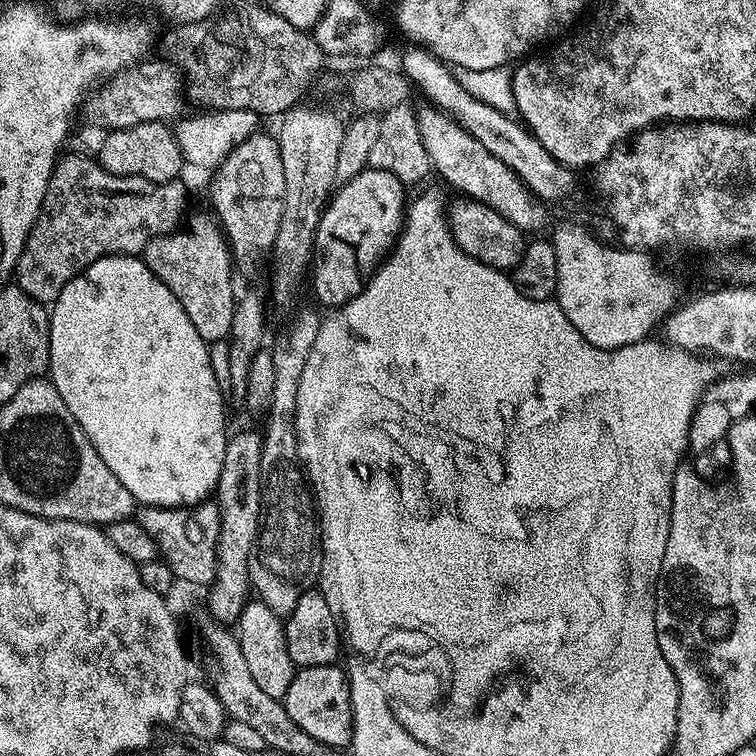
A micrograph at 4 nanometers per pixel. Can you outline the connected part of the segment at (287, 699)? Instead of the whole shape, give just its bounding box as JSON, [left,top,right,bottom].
[283,664,352,749]

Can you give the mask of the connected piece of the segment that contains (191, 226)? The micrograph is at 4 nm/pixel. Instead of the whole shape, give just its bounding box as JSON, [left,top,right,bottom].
[142,215,238,340]

